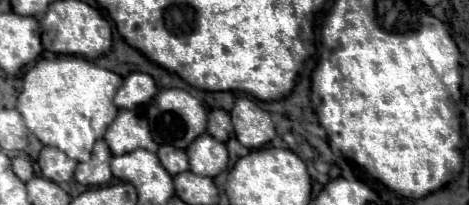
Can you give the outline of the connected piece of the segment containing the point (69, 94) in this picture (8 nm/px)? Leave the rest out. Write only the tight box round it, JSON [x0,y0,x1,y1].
[16,56,122,162]

